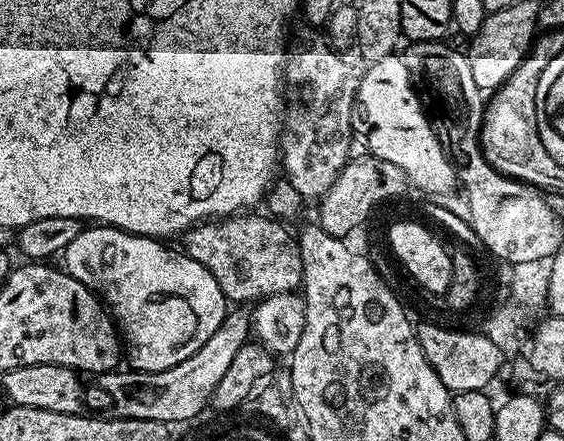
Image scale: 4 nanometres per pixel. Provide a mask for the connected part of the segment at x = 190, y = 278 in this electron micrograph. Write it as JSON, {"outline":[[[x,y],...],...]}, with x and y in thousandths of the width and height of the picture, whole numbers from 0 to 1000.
{"outline":[[[167,508],[163,515],[145,517],[140,533],[133,533],[133,542],[126,542],[126,551],[119,551],[112,576],[112,608],[117,619],[124,619],[140,642],[147,642],[160,660],[170,664],[181,685],[190,694],[209,748],[218,766],[220,789],[225,794],[225,819],[230,819],[234,834],[246,846],[273,846],[275,841],[296,841],[303,832],[310,832],[310,823],[324,823],[324,814],[339,814],[339,805],[346,805],[346,796],[353,796],[353,787],[360,787],[360,778],[367,778],[367,769],[374,769],[374,760],[381,760],[381,751],[388,741],[388,732],[395,732],[402,707],[402,685],[395,660],[388,651],[388,642],[381,642],[381,624],[374,624],[374,615],[367,615],[367,605],[360,605],[360,596],[346,596],[346,587],[339,587],[326,574],[307,565],[298,565],[291,544],[277,537],[246,537],[241,528],[222,528],[216,519],[202,519],[197,510]]]}

